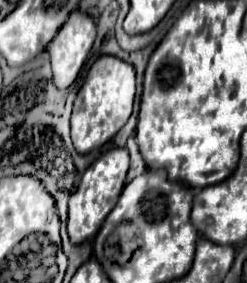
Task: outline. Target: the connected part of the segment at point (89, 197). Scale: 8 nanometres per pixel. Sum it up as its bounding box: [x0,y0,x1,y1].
[67,149,129,245]

